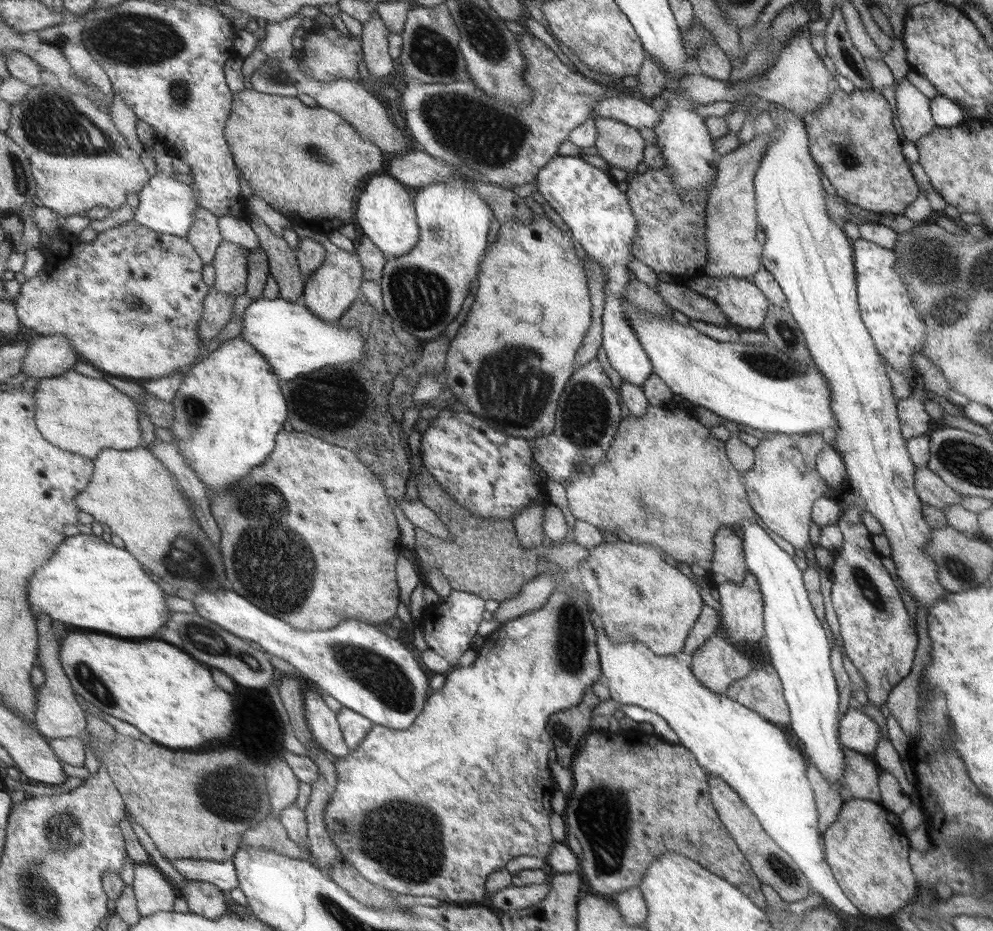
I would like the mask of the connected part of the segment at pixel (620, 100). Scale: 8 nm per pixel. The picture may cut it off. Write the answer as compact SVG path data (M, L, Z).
M612 95L602 97L594 103L593 116L610 117L622 121L632 128L652 128L658 126L662 119L661 112L645 101L630 97L629 95Z

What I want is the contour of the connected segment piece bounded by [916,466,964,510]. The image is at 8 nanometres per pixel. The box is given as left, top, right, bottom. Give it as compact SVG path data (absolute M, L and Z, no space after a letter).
M927 466L917 467L917 493L925 505L938 509L946 509L949 506L960 506L963 496L955 492Z

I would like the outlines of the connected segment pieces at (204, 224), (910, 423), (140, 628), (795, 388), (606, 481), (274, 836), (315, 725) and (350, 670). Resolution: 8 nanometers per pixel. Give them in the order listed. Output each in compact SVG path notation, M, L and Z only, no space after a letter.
M201 206L195 210L195 219L186 236L204 264L213 262L216 250L223 240L218 228L218 216Z
M914 389L913 396L906 400L899 400L896 404L896 412L900 418L899 428L901 429L904 441L926 434L930 428L930 415L924 407L926 400L930 400L921 389Z
M94 533L68 537L54 558L30 579L30 602L37 618L50 614L58 626L66 623L81 631L98 630L120 638L148 638L158 628L166 630L170 624L166 618L173 614L166 612L166 595L128 548L114 546Z
M626 299L626 310L630 312L629 324L637 333L638 340L653 364L653 374L658 375L666 386L692 406L704 407L722 418L733 423L744 424L764 433L781 433L786 435L810 435L819 433L822 436L836 438L839 430L837 417L834 416L831 405L829 386L821 370L813 362L801 364L784 353L778 351L773 344L768 343L738 343L721 342L700 333L691 325L684 325L676 319L650 315L646 311L632 305Z
M669 405L662 407L649 406L644 416L626 417L618 428L616 439L610 444L609 450L604 456L604 460L600 460L598 464L592 466L592 473L585 474L579 471L578 480L572 485L566 485L568 505L572 514L573 520L583 520L593 524L596 527L604 530L611 530L612 532L624 531L628 534L634 542L650 544L656 546L668 555L673 561L684 562L684 564L692 566L696 563L705 569L710 568L710 561L714 559L714 552L716 552L715 536L717 531L726 525L740 524L742 519L748 521L756 521L755 512L749 504L748 490L746 490L742 474L739 473L730 460L726 458L726 448L724 442L718 442L716 438L712 438L710 430L700 426L700 422L696 422L694 418L686 416L686 412L678 410L678 408L670 408Z
M272 816L246 831L241 842L242 845L255 846L259 850L272 849L273 852L284 854L286 857L313 863L312 850L308 849L307 845L296 844L286 832L285 825Z
M304 690L305 718L313 732L318 747L324 752L328 751L335 757L345 757L348 747L335 714L326 705L320 694L312 690Z
M204 590L204 592L196 594L192 602L196 612L202 618L218 624L237 638L246 638L246 640L258 643L268 654L274 654L274 656L286 660L304 678L311 680L316 686L318 684L324 692L328 692L330 696L336 698L343 707L369 717L373 724L397 731L408 730L425 708L428 690L430 690L426 672L420 668L414 654L402 642L388 638L386 634L376 630L375 625L350 619L342 620L337 627L328 630L310 630L310 628L298 630L288 621L270 615L264 609L258 608L252 601L246 600L246 597L242 598L230 590L218 590L218 592Z

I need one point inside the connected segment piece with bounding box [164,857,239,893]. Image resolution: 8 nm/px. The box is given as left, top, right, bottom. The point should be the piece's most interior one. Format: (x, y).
(222, 874)

